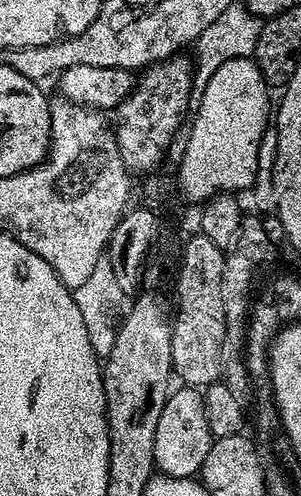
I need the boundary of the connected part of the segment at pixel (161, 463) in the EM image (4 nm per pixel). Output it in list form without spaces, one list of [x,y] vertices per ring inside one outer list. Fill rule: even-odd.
[[[173,388],[162,407],[162,415],[158,415],[158,427],[154,427],[154,463],[156,469],[166,477],[195,478],[200,472],[202,463],[206,463],[206,455],[210,455],[213,435],[208,422],[208,412],[204,406],[206,397],[199,388]]]

